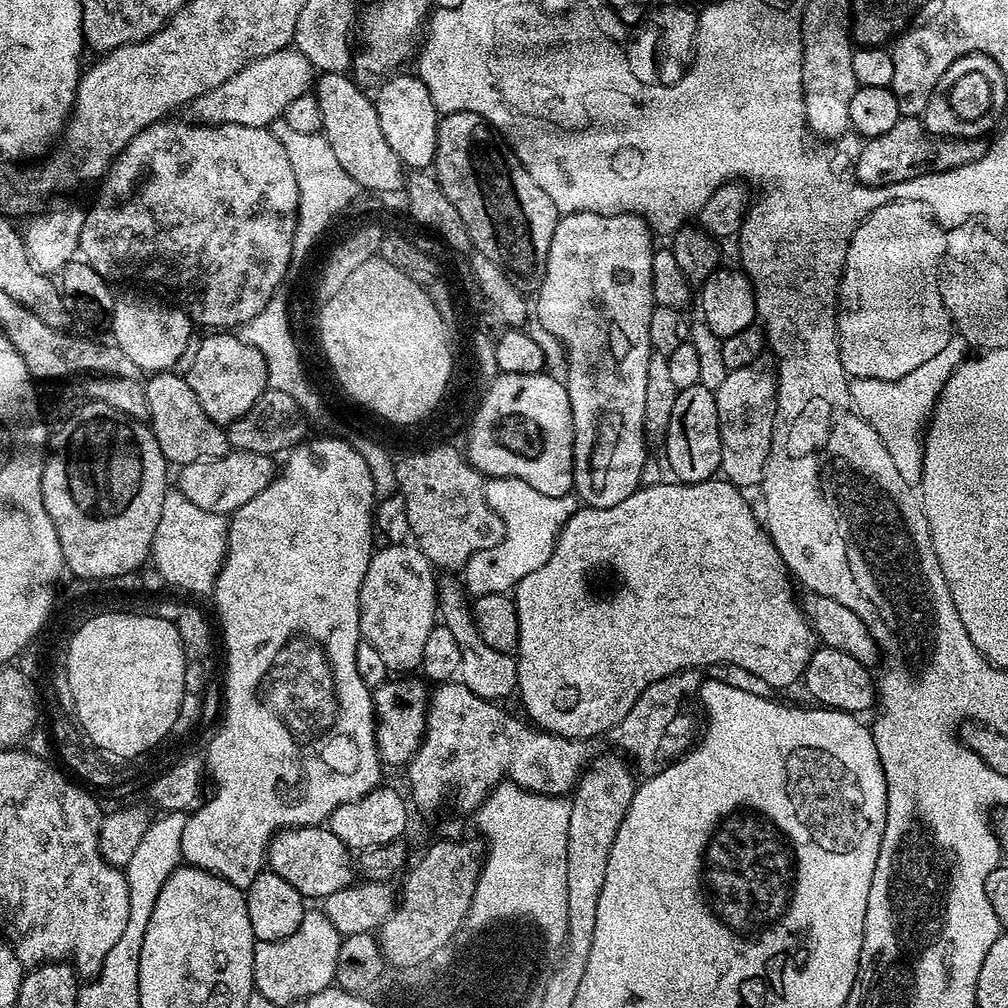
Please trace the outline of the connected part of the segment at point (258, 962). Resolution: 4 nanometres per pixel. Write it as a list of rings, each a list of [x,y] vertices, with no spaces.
[[[323,910],[305,911],[294,934],[281,940],[261,940],[254,950],[255,991],[279,1006],[290,1006],[310,994],[318,994],[336,979],[341,944],[340,931]]]

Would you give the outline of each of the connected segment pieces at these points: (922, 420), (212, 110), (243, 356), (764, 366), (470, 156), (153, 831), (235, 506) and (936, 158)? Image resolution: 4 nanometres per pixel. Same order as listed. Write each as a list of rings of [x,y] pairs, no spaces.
[[[949,341],[940,354],[935,354],[934,358],[905,377],[894,381],[868,377],[849,379],[848,389],[854,411],[871,426],[878,438],[882,438],[882,446],[886,446],[886,454],[890,454],[898,474],[902,474],[902,482],[913,486],[920,483],[924,465],[924,433],[940,398],[940,391],[946,386],[944,376],[951,371],[958,355],[959,343]]]
[[[289,46],[251,60],[242,70],[238,70],[238,74],[226,78],[222,86],[214,86],[214,90],[194,98],[187,105],[186,116],[189,121],[198,124],[241,124],[268,128],[283,117],[286,106],[290,106],[294,98],[309,95],[313,88],[314,69],[311,62],[295,47]]]
[[[216,330],[203,337],[194,366],[190,367],[186,379],[198,402],[202,402],[202,410],[206,410],[212,421],[221,426],[233,424],[242,414],[246,414],[246,410],[250,410],[250,406],[254,406],[254,402],[258,402],[268,388],[268,371],[260,351],[228,330]]]
[[[761,358],[726,374],[726,382],[714,389],[722,442],[720,472],[723,479],[741,490],[763,485],[766,458],[774,434],[776,417],[776,365]]]
[[[449,112],[440,116],[434,175],[442,193],[466,222],[472,248],[479,255],[516,278],[535,277],[541,271],[558,219],[554,202],[478,114]]]
[[[180,810],[169,812],[160,821],[155,821],[154,828],[150,828],[143,835],[142,840],[138,844],[138,849],[134,850],[134,857],[130,858],[130,862],[125,865],[124,873],[127,878],[128,889],[130,890],[130,915],[126,922],[126,932],[136,932],[136,936],[145,937],[146,928],[150,922],[150,915],[154,910],[154,904],[157,902],[158,894],[161,892],[162,886],[165,885],[166,878],[169,877],[175,868],[179,867],[181,859],[181,840],[182,832],[185,830],[185,822],[187,815]]]
[[[230,450],[222,458],[214,458],[210,462],[190,462],[183,465],[179,469],[180,484],[178,484],[178,490],[183,496],[190,498],[190,502],[194,502],[194,506],[202,506],[202,510],[231,514],[238,511],[242,506],[246,506],[246,502],[250,502],[250,498],[262,494],[262,490],[266,490],[266,486],[272,484],[274,479],[272,462],[274,462],[273,457],[266,454]]]
[[[901,116],[898,122],[894,122],[894,127],[890,130],[886,130],[886,134],[882,134],[881,136],[874,136],[871,137],[861,147],[860,153],[858,154],[858,158],[854,162],[854,175],[857,180],[860,181],[861,184],[865,184],[867,188],[881,188],[882,186],[886,186],[887,184],[897,184],[898,182],[906,182],[907,180],[913,180],[914,178],[918,178],[919,176],[923,176],[925,172],[935,172],[937,169],[943,170],[949,166],[953,168],[957,168],[958,166],[962,166],[966,162],[974,162],[976,159],[980,157],[980,155],[986,150],[986,144],[983,139],[980,138],[956,138],[953,139],[951,142],[944,142],[948,144],[939,144],[936,140],[931,140],[929,129],[925,128],[923,123],[915,116]]]

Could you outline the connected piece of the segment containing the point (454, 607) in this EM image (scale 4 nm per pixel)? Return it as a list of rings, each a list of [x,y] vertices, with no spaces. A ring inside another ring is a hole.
[[[459,579],[443,580],[438,584],[438,620],[458,641],[458,650],[462,650],[462,666],[458,673],[459,683],[464,684],[474,694],[484,700],[504,702],[508,695],[518,688],[516,679],[517,661],[509,653],[494,650],[494,646],[486,646],[482,642],[482,634],[472,620],[472,606],[469,593]]]

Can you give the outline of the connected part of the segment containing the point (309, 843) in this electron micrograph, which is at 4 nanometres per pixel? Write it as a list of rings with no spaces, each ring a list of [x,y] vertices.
[[[313,826],[310,828],[285,828],[277,831],[268,843],[266,864],[273,872],[277,872],[294,890],[298,890],[305,898],[317,896],[323,898],[343,888],[351,888],[354,877],[348,867],[353,867],[350,849],[327,828]]]

